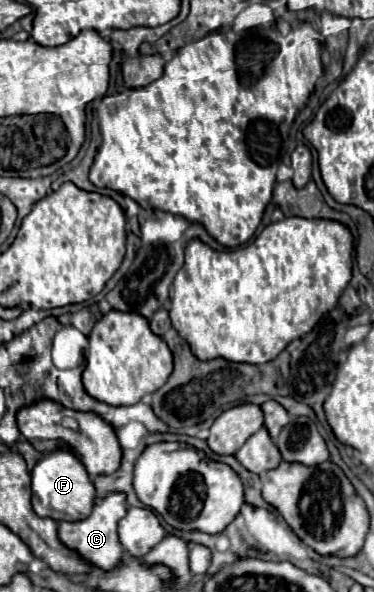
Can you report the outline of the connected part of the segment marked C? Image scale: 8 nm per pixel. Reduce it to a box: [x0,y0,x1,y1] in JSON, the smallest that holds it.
[59,492,127,570]

